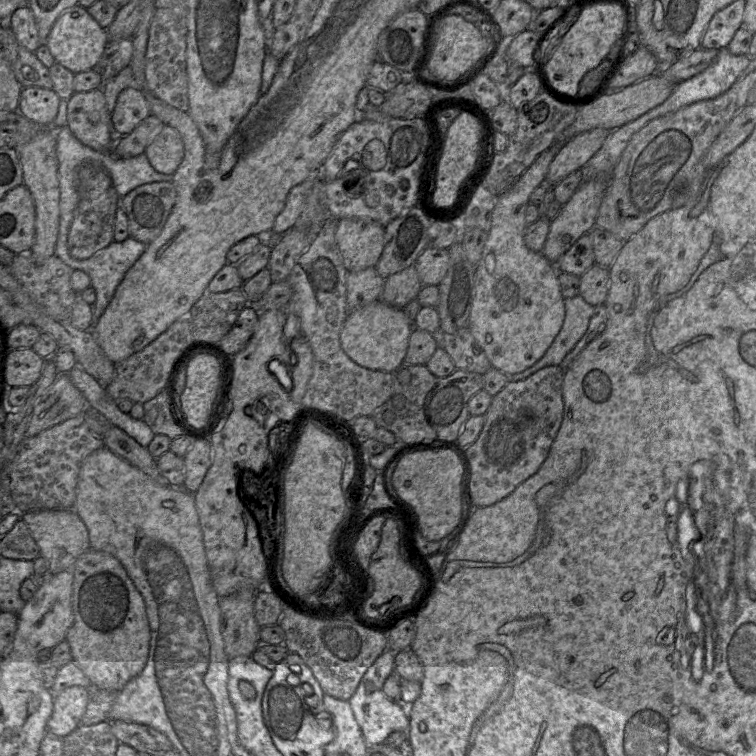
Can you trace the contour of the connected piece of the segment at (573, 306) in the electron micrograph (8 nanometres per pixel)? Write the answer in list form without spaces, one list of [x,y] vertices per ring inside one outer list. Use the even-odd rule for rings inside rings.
[[[580,295],[565,299],[565,319],[562,328],[545,355],[533,366],[510,376],[510,381],[528,378],[547,366],[558,366],[586,333],[594,307]]]

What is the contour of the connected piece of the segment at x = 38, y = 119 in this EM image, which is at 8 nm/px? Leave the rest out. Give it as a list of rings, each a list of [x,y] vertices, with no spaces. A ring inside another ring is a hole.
[[[23,87],[18,111],[27,119],[43,126],[52,126],[57,115],[60,97],[53,89]]]

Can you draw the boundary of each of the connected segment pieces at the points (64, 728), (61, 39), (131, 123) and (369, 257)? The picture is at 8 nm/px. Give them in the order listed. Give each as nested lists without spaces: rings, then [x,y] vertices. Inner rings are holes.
[[[73,686],[54,696],[53,713],[48,721],[48,731],[65,738],[80,725],[91,697],[91,690]]]
[[[78,4],[65,10],[53,24],[45,41],[56,63],[73,74],[93,69],[102,57],[109,42],[107,29],[102,28],[88,13],[87,8]]]
[[[136,86],[124,89],[118,95],[111,113],[114,135],[121,137],[128,135],[150,114],[149,104],[142,90]]]
[[[339,219],[335,238],[345,268],[361,271],[378,263],[385,245],[385,227],[370,219]]]

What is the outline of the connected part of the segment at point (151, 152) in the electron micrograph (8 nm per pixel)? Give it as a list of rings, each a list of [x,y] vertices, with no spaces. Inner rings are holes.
[[[164,125],[145,149],[151,166],[161,174],[173,175],[184,158],[184,143],[180,134]]]

